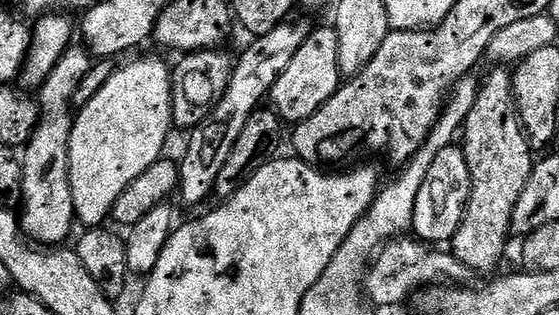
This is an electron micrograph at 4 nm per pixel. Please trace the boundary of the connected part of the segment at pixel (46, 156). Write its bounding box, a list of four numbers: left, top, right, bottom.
[20,44,92,248]

